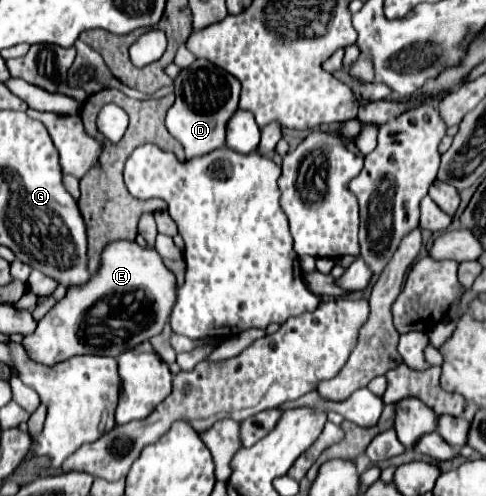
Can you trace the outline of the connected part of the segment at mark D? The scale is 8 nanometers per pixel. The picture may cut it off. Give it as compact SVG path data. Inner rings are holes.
M195 60L189 68L179 72L175 78L175 102L167 112L165 124L167 130L183 144L187 158L225 146L225 124L237 110L239 92L239 80L209 60Z

